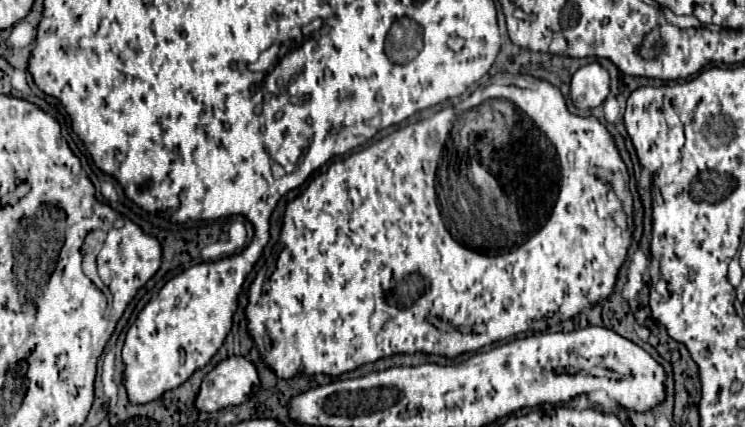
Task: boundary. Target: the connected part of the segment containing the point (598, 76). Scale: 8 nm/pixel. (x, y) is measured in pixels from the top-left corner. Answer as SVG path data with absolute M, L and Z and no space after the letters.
M599 63L581 67L571 79L571 101L577 109L599 107L609 95L609 73Z

